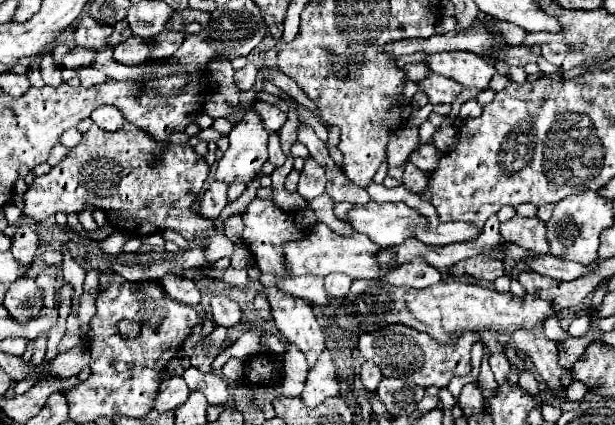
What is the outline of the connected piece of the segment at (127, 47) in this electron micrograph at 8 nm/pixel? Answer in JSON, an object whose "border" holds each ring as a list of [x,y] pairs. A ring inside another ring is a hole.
{"border":[[[130,37],[124,43],[118,43],[114,47],[114,61],[122,65],[138,65],[144,63],[148,53],[152,51],[152,45],[146,45],[140,37]]]}

